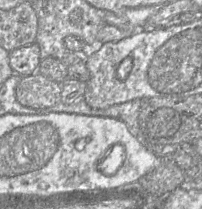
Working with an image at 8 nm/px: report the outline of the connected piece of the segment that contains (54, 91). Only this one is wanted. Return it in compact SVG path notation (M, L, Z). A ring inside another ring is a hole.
M38 73L23 77L16 88L18 102L29 108L48 108L61 102L60 83Z

